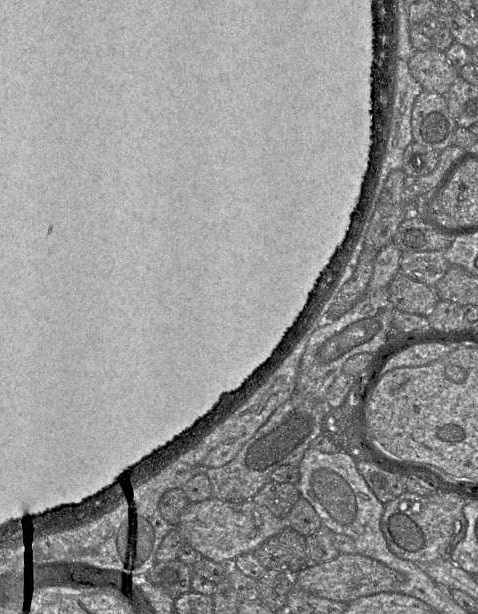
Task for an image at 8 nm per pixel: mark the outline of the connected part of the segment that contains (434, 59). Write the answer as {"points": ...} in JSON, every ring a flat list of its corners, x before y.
{"points":[[436,48,416,51,408,61,410,72,424,90,445,95,459,78,459,69,455,68,446,53]]}

